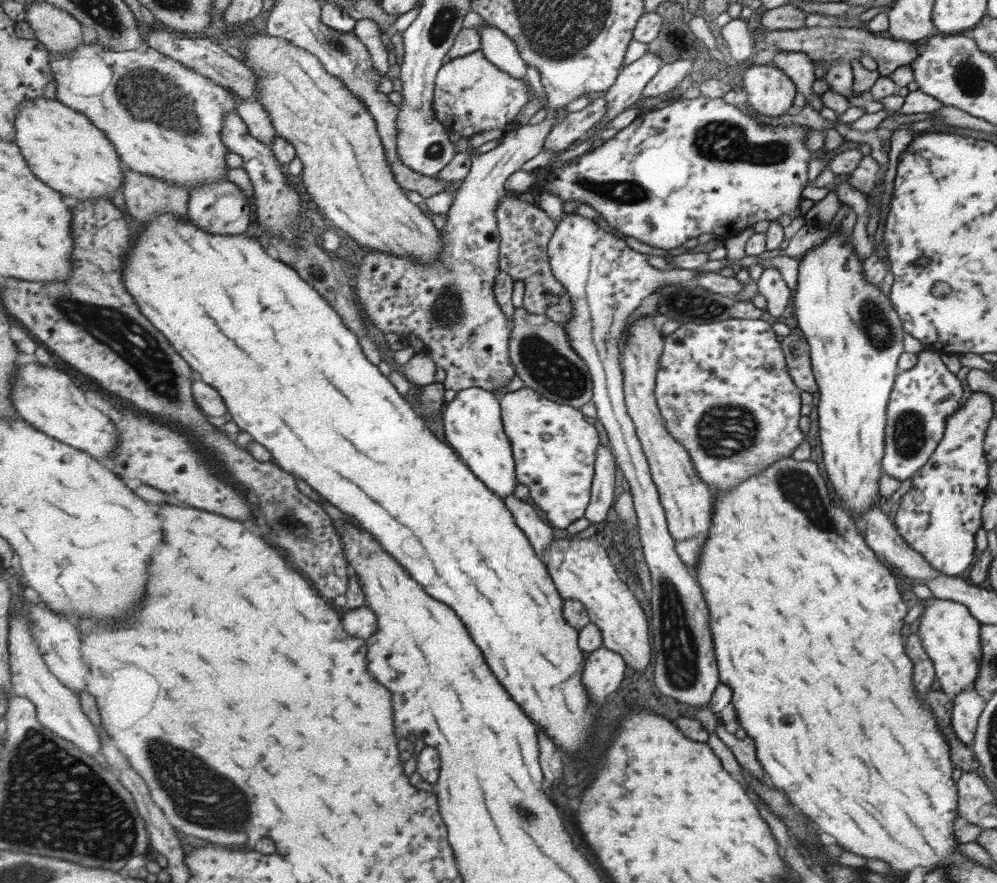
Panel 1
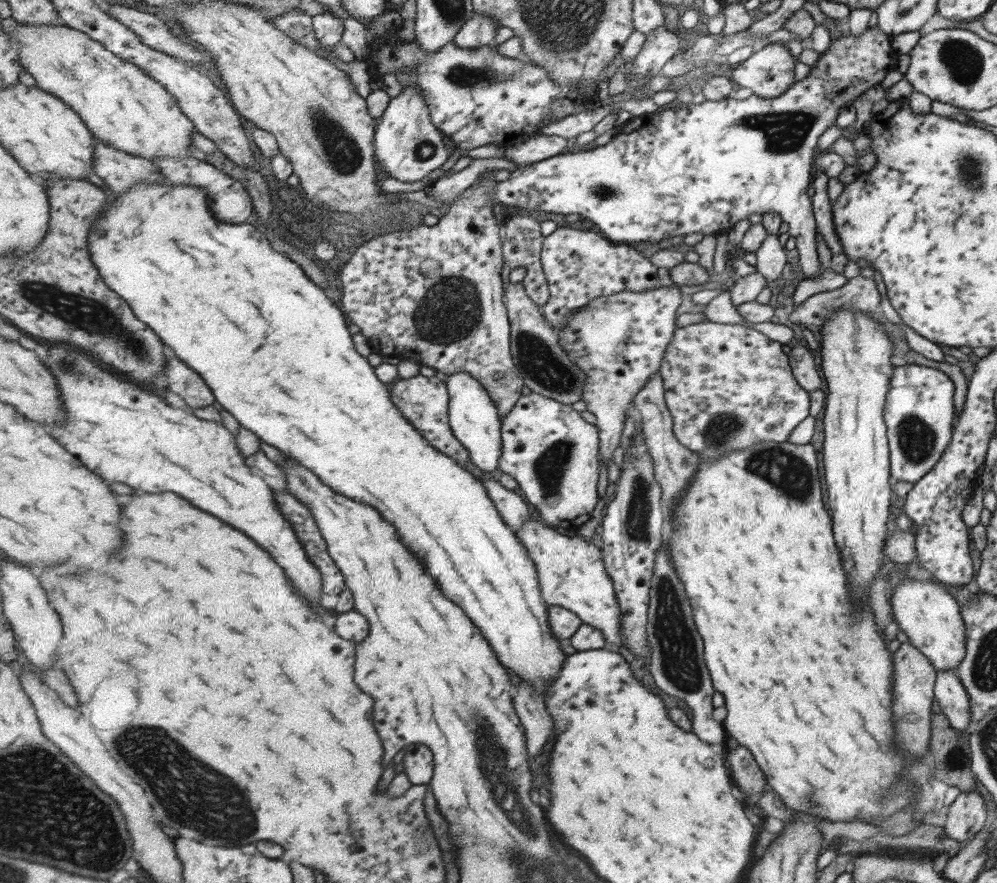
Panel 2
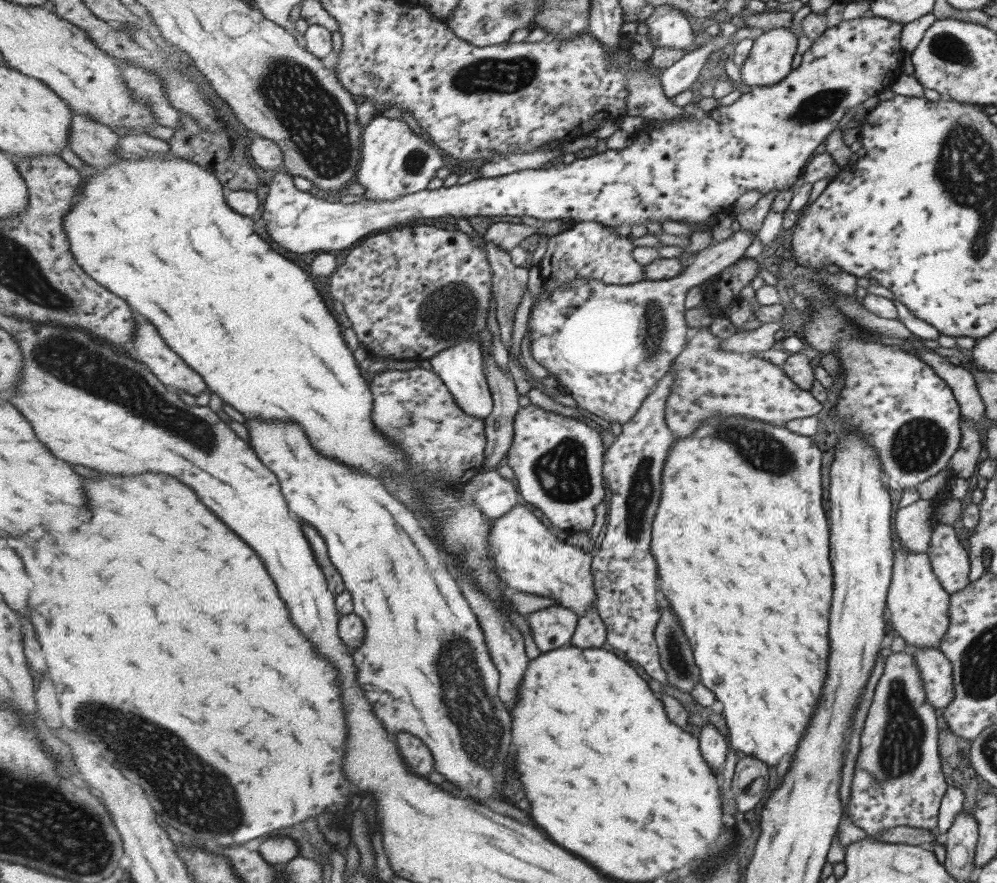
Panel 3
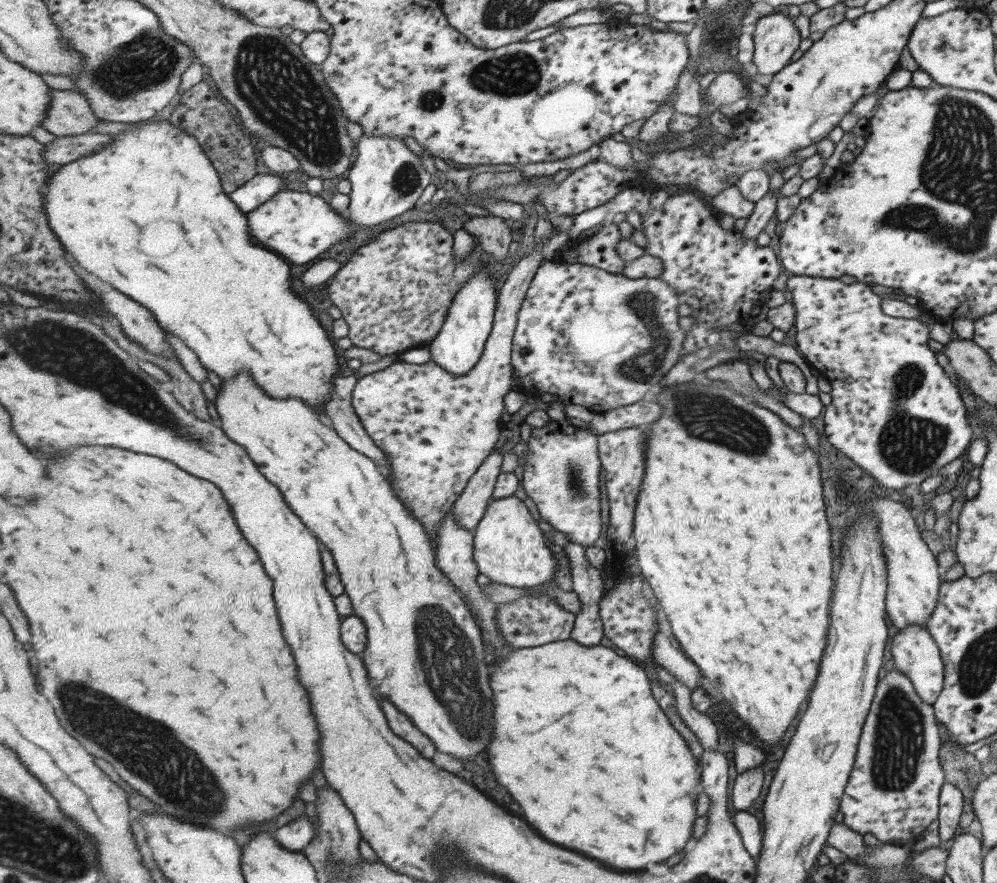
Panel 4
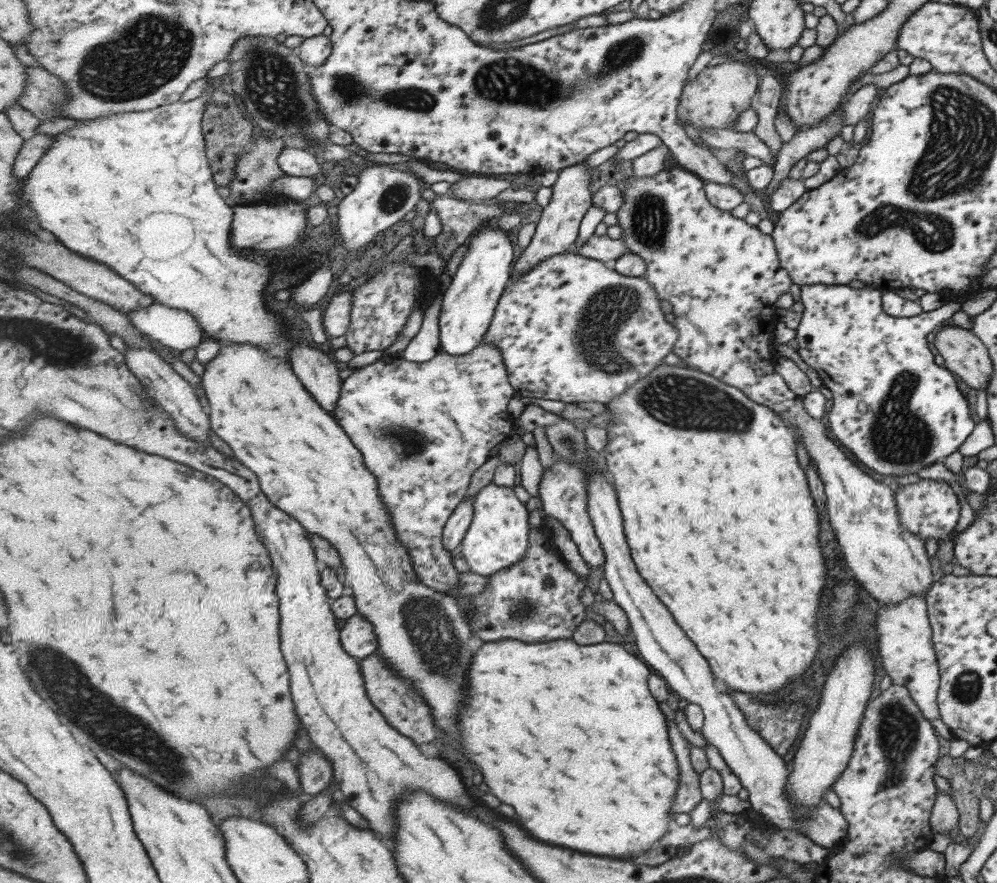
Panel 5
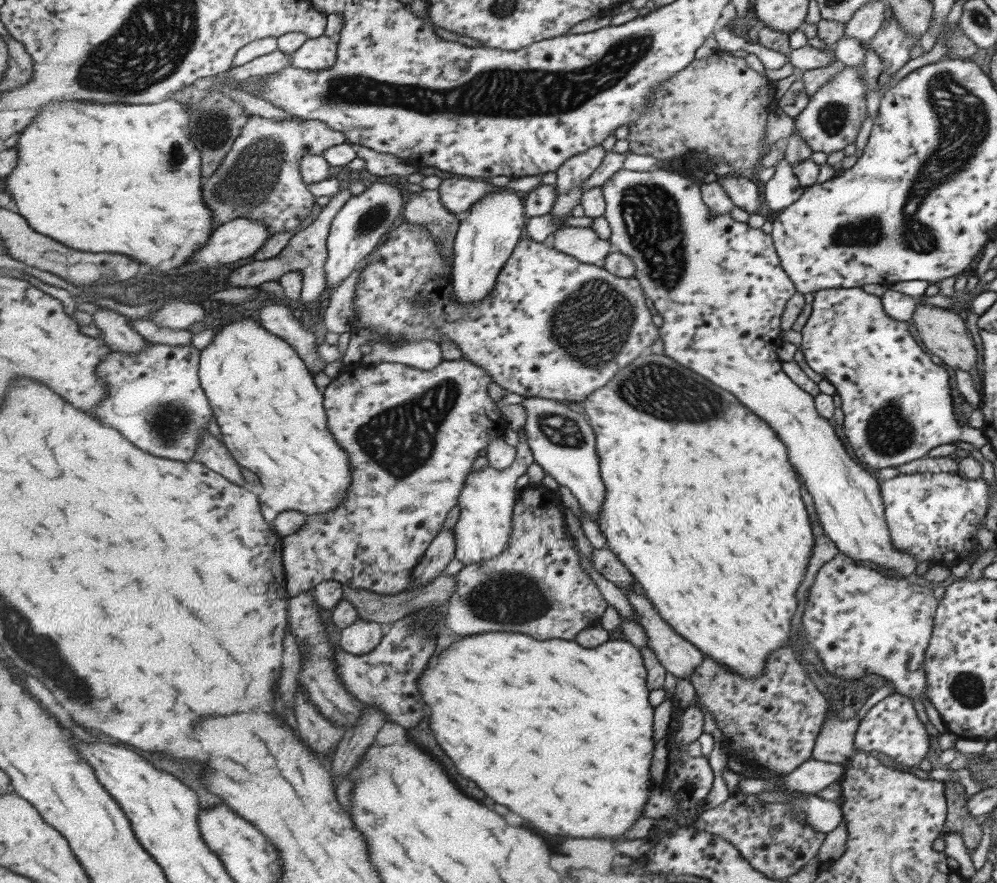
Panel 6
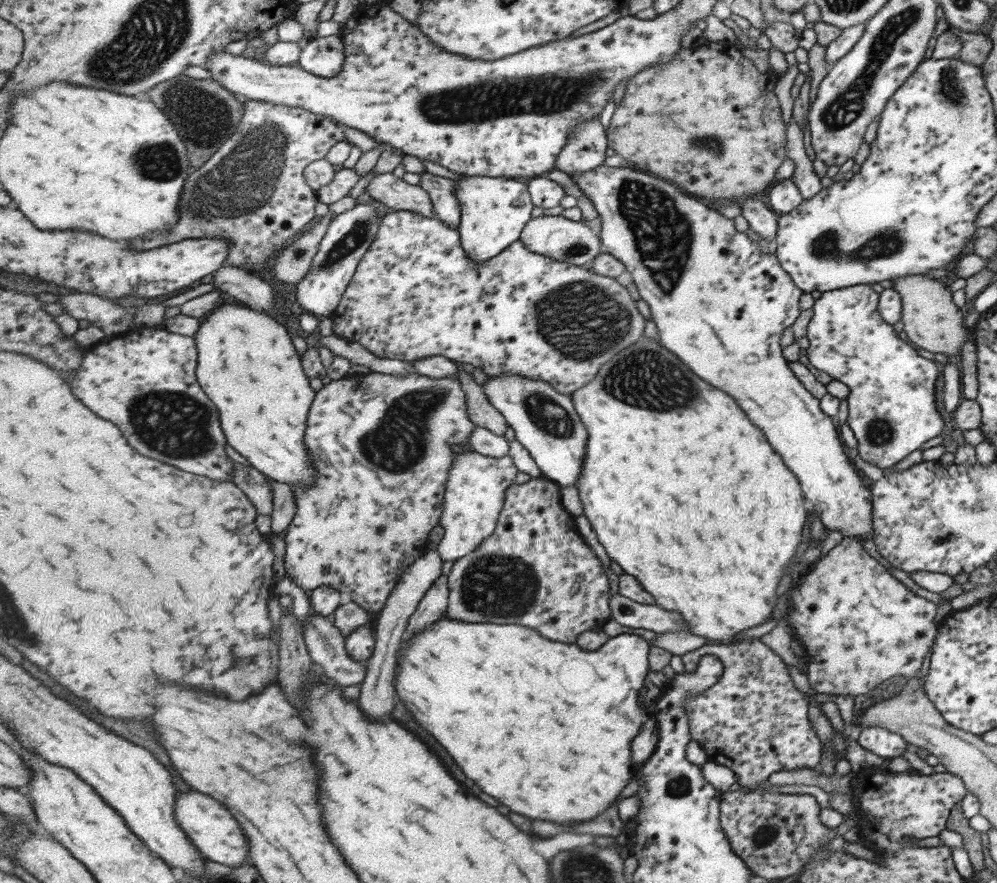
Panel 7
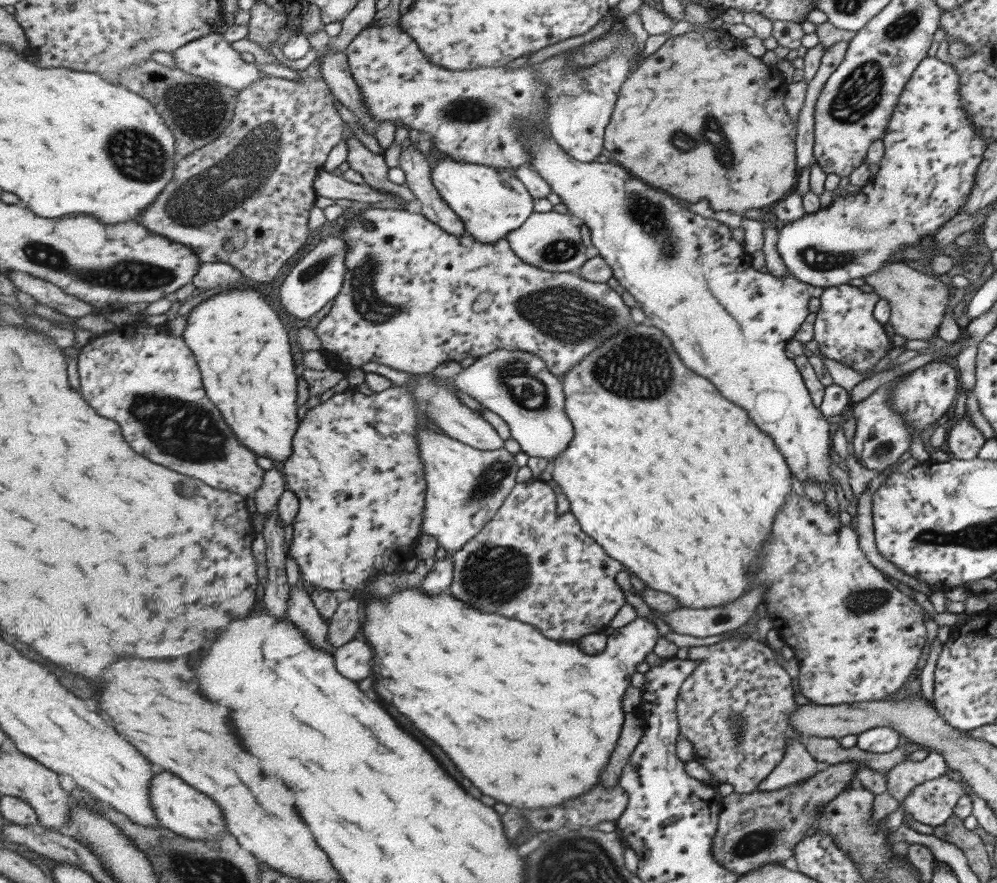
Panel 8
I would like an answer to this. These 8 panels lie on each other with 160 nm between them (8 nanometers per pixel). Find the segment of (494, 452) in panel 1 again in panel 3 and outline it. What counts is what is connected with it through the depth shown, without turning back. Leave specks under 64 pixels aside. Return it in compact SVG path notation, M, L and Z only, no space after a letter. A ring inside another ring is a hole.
M467 339L464 343L446 348L441 354L431 360L432 370L435 371L448 386L448 390L455 396L459 406L471 416L485 419L495 408L488 376L484 369L484 352L479 339Z

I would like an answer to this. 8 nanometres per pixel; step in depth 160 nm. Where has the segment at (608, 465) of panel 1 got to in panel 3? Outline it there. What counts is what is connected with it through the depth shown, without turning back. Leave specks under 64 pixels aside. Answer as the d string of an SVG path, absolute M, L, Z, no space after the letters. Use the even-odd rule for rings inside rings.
M740 228L725 240L717 244L709 245L704 250L701 250L701 252L691 256L686 262L682 272L676 277L667 280L645 279L641 282L635 282L635 284L607 284L606 282L587 277L573 279L572 281L566 282L563 286L556 288L554 291L545 289L545 282L543 282L540 297L532 306L532 311L529 313L527 322L528 328L532 330L532 335L530 336L530 352L534 360L542 365L550 374L554 374L564 384L567 394L570 395L581 408L600 416L607 422L618 422L623 426L636 415L645 400L648 400L648 397L655 391L660 380L672 370L672 366L677 360L677 355L679 355L684 348L687 328L685 328L685 322L683 322L683 310L686 309L683 308L683 298L685 298L687 289L692 286L700 285L709 277L716 275L719 271L723 271L725 267L729 267L738 259L741 259L745 249L751 244L753 239L754 234L751 231Z

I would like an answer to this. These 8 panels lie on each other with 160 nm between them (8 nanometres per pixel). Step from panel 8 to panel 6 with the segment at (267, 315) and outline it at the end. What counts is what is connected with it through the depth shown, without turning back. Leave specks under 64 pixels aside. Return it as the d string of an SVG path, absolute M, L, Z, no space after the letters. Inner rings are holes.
M240 317L236 320L228 321L216 333L212 341L202 350L200 358L200 381L204 388L205 395L212 404L212 409L216 417L216 422L222 434L222 440L231 451L237 462L251 470L260 480L264 488L260 495L261 506L263 508L264 519L270 524L281 514L281 511L299 511L305 516L328 515L331 511L336 511L341 503L348 498L348 492L352 486L352 465L350 464L348 452L343 445L336 441L336 436L332 435L331 428L328 427L328 413L324 407L324 394L315 386L314 374L308 369L308 365L297 352L296 348L284 338L279 338L265 330L259 322L253 318Z

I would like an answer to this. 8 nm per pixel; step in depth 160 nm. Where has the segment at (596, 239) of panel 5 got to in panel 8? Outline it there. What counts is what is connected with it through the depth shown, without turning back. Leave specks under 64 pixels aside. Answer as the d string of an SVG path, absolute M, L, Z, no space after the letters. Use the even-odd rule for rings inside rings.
M547 211L534 212L517 230L509 233L508 241L513 251L523 261L549 272L577 272L594 254L592 248L583 244L580 225L573 224L570 213Z

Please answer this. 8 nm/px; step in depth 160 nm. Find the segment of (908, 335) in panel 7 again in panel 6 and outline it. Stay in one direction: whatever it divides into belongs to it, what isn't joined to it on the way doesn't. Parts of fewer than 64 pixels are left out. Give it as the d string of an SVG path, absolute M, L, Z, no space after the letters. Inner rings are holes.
M917 302L910 319L914 324L915 330L917 330L919 340L923 342L923 346L931 354L938 356L947 369L958 368L969 372L970 368L975 365L975 356L977 356L975 342L969 329L965 328L964 321L955 312L949 308L944 309Z

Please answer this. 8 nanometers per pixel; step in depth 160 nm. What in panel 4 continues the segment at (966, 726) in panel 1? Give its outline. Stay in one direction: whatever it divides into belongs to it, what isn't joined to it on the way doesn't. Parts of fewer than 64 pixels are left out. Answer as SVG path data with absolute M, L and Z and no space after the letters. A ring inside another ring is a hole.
M909 626L899 630L891 640L889 646L893 669L905 675L912 684L916 695L929 705L933 704L943 684L944 665L941 661L937 645L931 639L925 628Z

